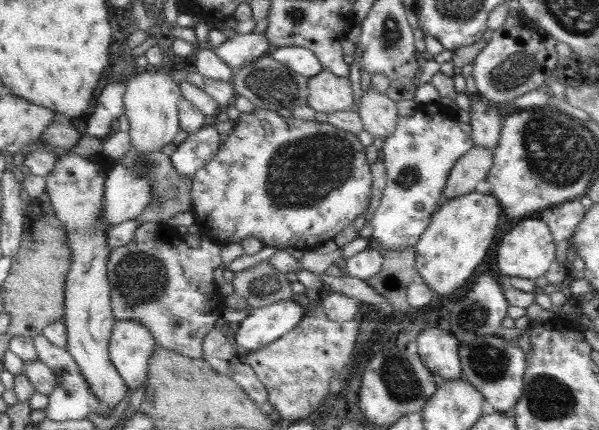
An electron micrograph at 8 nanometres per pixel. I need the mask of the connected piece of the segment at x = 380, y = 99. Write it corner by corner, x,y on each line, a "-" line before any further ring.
370,87
364,91
357,109
363,129
374,135
375,139
384,141
393,133
398,118
395,102
384,93
378,93

